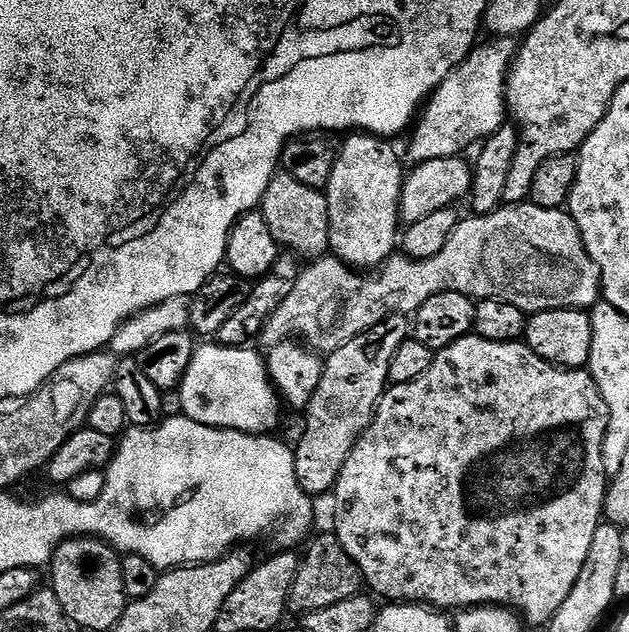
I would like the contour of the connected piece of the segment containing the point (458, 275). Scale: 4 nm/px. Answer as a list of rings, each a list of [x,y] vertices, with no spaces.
[[[528,201],[504,205],[488,215],[472,214],[470,218],[460,218],[459,224],[445,241],[441,253],[433,253],[433,257],[424,259],[410,259],[402,253],[392,254],[391,258],[372,274],[375,275],[372,279],[367,276],[370,274],[360,273],[334,257],[308,262],[295,278],[289,297],[277,305],[276,311],[264,323],[261,332],[264,348],[270,349],[279,343],[298,340],[316,353],[330,353],[341,349],[341,345],[377,325],[388,315],[410,316],[419,311],[421,305],[429,301],[429,297],[437,297],[437,293],[446,291],[468,295],[472,301],[509,301],[509,305],[517,305],[517,309],[524,313],[557,309],[587,311],[600,302],[603,278],[599,267],[589,257],[581,233],[566,210],[541,209]]]

